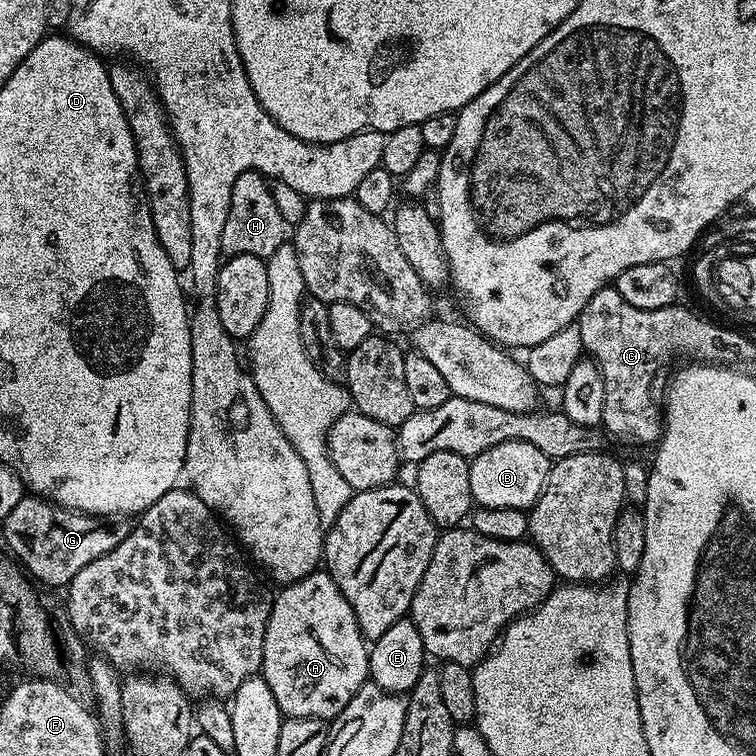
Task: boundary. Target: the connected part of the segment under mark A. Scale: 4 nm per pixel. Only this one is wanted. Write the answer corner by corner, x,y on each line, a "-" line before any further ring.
327,570
314,571
298,582
283,585
279,591
280,593
275,593
272,601
266,638
262,646
262,675
266,686
270,686
274,693
274,702
278,702
285,717
335,721
342,714
342,710
346,710
352,693
357,692
369,679
369,645
360,632
354,610

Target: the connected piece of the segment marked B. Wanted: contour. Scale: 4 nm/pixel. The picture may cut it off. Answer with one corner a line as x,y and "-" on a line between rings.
498,442
498,446
490,446
490,450
482,450
482,454
471,457
470,494
473,505
482,508
509,508
510,510
531,509
542,494
544,483
551,470
553,461
549,460
538,446
530,446
530,442

